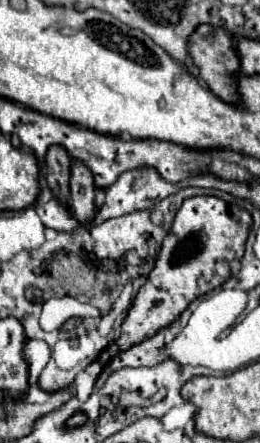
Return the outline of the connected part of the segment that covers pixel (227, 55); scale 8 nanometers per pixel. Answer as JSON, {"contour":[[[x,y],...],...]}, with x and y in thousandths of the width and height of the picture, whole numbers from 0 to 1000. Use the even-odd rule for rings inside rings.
{"contour":[[[769,56],[738,84],[731,84],[731,129],[746,138],[746,147],[769,160],[777,183],[800,192],[800,201],[846,219],[862,233],[915,233],[923,228],[923,210],[915,210],[915,187],[908,174],[923,169],[923,138],[915,138],[915,120],[900,120],[900,93],[877,84],[877,74],[862,65],[823,65],[808,56]]]}

